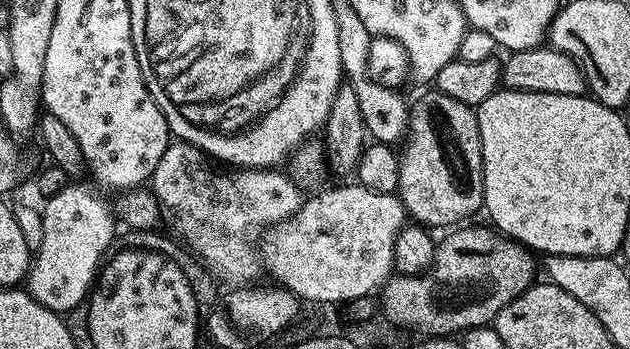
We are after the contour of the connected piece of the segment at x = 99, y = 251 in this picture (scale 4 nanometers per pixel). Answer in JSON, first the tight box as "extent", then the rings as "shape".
{"extent":[27,185,113,313],"shape":[[[66,185],[46,199],[49,200],[41,211],[43,245],[32,260],[27,290],[39,305],[66,313],[75,310],[80,303],[82,306],[90,294],[106,258],[105,250],[113,243],[113,215],[108,205],[85,187]]]}

